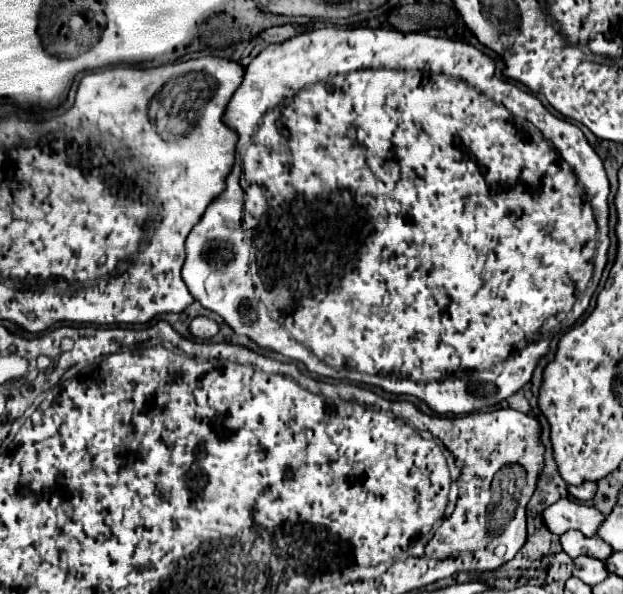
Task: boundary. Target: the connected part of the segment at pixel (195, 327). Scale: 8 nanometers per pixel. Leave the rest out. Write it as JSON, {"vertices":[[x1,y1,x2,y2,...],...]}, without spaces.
{"vertices":[[197,316,197,318,193,318,189,328,191,328,191,334,197,336,197,338,201,338,201,340,209,340,209,338,213,338,213,336,219,332,217,322,211,320,211,318,207,318,207,316]]}

